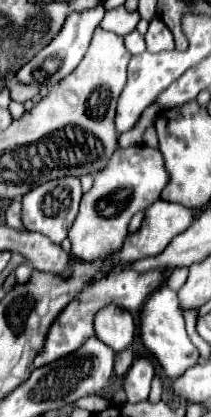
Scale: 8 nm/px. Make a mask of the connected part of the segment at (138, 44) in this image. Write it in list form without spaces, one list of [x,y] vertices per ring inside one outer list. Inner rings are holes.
[[[131,31],[127,37],[125,37],[125,47],[131,51],[131,55],[139,55],[145,51],[145,41],[143,37],[139,35],[139,31]]]

